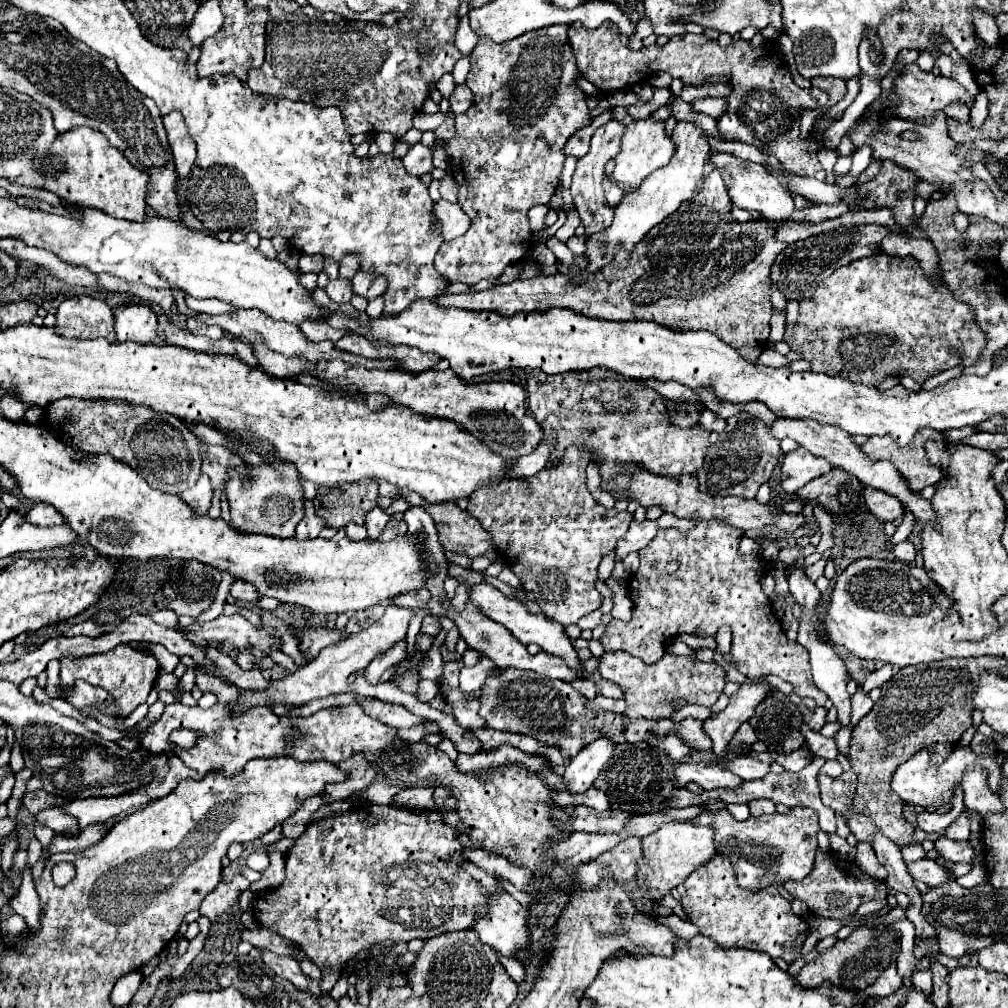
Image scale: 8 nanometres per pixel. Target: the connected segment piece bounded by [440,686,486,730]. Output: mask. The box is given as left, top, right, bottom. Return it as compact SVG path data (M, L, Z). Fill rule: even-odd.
M442 686L440 690L442 690L444 700L454 704L454 718L460 728L464 728L464 730L486 728L484 718L480 718L480 714L478 714L478 708L480 708L478 700L470 698L470 694L462 694L458 688L448 690L446 686Z

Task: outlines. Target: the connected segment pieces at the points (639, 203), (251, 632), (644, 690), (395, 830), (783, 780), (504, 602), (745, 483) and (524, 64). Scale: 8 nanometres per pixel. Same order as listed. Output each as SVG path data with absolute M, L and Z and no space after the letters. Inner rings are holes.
M680 120L676 122L676 128L674 128L674 134L672 134L672 140L676 144L676 152L670 160L668 166L652 172L634 192L626 194L626 198L622 200L622 204L614 210L614 222L612 226L602 232L602 234L596 234L588 240L588 252L586 252L586 258L588 258L588 268L586 270L578 270L574 266L566 266L566 264L558 264L562 274L570 276L574 282L580 282L582 276L588 276L592 272L596 272L600 266L606 266L614 260L614 254L616 254L616 248L618 244L622 244L626 250L634 250L634 246L642 240L642 236L654 228L656 224L660 224L666 216L670 216L672 212L678 210L678 206L686 200L690 200L696 192L696 182L700 180L702 172L704 172L704 166L706 166L706 160L708 160L708 150L710 150L710 144L708 144L708 138L704 136L704 130L700 126L696 126L694 120ZM602 242L610 242L608 244L608 252L604 254L602 252Z
M220 616L218 620L206 622L206 624L192 624L184 628L190 638L202 638L206 642L220 642L226 656L232 656L234 648L246 650L248 644L254 644L262 650L268 650L270 646L280 648L280 642L272 636L268 636L266 628L252 626L244 616Z
M604 652L600 656L598 672L602 678L620 686L626 700L624 716L630 720L670 718L676 712L674 700L710 708L722 694L726 682L726 672L716 662L700 662L690 656L674 656L670 652L666 652L656 664L644 664L640 658L634 658L628 652Z
M362 804L358 808L352 808L350 814L338 814L338 816L330 816L326 820L320 820L320 822L312 822L306 828L306 832L294 842L294 846L286 852L286 878L284 878L284 882L274 890L260 892L254 898L252 914L254 914L254 920L258 920L258 924L262 928L268 928L268 930L276 932L278 936L296 944L300 950L306 952L306 956L322 972L330 974L330 976L324 976L322 982L320 982L322 994L328 994L334 988L334 984L338 982L338 978L340 978L338 974L340 974L342 966L362 948L370 948L374 944L384 946L388 940L390 942L410 942L414 938L428 940L432 936L440 936L440 934L446 934L446 932L468 930L474 918L478 918L480 914L486 914L486 890L466 870L462 870L462 862L466 862L466 860L460 854L460 848L462 848L462 844L454 836L454 830L442 820L442 816L438 812L412 812L412 810L404 810L404 808L396 808L396 806Z
M816 757L815 760L808 764L804 770L800 772L782 772L782 774L768 774L760 780L752 780L752 782L742 782L738 788L718 788L718 790L706 790L702 794L692 794L686 788L678 788L672 790L672 794L666 798L666 808L680 808L680 806L692 806L692 804L708 804L708 802L750 802L754 798L768 798L774 804L786 804L786 806L808 806L812 810L816 810L818 818L820 818L820 830L824 830L826 834L836 834L836 818L834 818L834 810L826 808L820 800L818 794L818 784L816 784L816 774L820 772L821 767L826 760L822 757Z
M490 584L472 586L472 588L470 588L470 600L468 600L468 602L472 602L476 608L480 608L490 620L500 622L502 626L506 626L524 646L528 646L528 644L538 644L544 652L554 654L554 656L560 656L562 660L566 660L566 664L568 664L572 670L576 670L576 674L578 674L580 678L584 678L584 674L582 674L582 670L580 670L578 654L576 654L576 650L574 650L574 646L572 646L572 640L570 640L568 634L564 632L564 626L560 626L558 622L552 622L552 620L546 618L544 614L530 614L528 608L526 608L520 600L504 596L500 590L496 590L496 588L490 586Z
M732 418L720 434L720 442L710 446L704 454L704 466L696 472L700 480L700 490L716 496L754 498L758 488L770 480L780 456L782 450L778 440L768 434L768 428L760 420L738 422Z
M564 24L562 26L550 26L550 28L544 28L544 30L532 30L532 34L522 34L520 38L514 38L512 42L504 42L504 44L494 44L492 38L480 38L480 42L476 44L474 52L470 54L470 74L466 78L466 86L474 92L474 102L472 102L470 110L466 110L464 114L456 116L456 132L454 132L454 136L448 142L436 142L434 146L430 146L430 150L436 150L436 148L444 148L446 150L446 154L450 158L452 176L458 182L458 204L462 206L466 216L470 216L470 220L472 220L472 224L470 224L470 228L468 228L468 232L464 236L456 238L456 240L450 240L450 242L444 242L435 256L434 266L436 270L444 278L448 278L450 282L476 284L476 282L480 282L484 278L500 278L506 266L524 262L528 258L528 252L530 252L530 248L534 244L534 236L532 236L526 212L532 206L536 206L536 204L548 204L550 196L560 186L560 174L562 174L562 166L564 166L564 158L566 158L564 156L564 146L566 146L568 138L576 130L582 130L582 128L586 128L592 122L590 110L586 106L586 94L574 82L576 76L578 76L576 56L572 52L570 44L568 44L568 26L564 26Z

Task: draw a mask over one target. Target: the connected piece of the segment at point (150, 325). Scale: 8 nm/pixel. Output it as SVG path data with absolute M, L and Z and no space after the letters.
M120 304L114 310L116 318L114 318L114 330L116 330L116 338L120 342L132 340L132 342L140 342L140 344L150 344L156 340L158 336L158 318L154 314L154 310L146 304Z

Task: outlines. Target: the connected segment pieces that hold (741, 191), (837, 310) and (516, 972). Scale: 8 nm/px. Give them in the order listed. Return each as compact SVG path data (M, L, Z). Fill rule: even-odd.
M724 152L712 154L710 156L710 162L712 162L712 166L722 168L722 170L726 170L732 176L732 184L728 184L728 196L734 202L734 206L746 208L746 210L758 210L762 214L762 218L768 218L768 220L784 220L784 218L790 218L792 212L796 210L792 198L778 184L778 180L768 174L768 170L762 164L746 162L746 160L736 158L734 154L724 154ZM744 164L748 166L748 170L744 170Z
M878 252L838 268L816 288L812 298L802 300L798 322L786 326L784 342L812 364L812 372L824 372L876 388L886 376L910 376L922 384L928 376L950 370L956 364L972 366L978 362L978 356L986 346L986 336L978 328L972 308L954 300L946 286L936 290L932 280L924 276L918 260L912 256L890 258L888 254Z
M494 950L494 952L496 952L496 956L500 958L500 962L502 962L502 966L506 968L506 972L508 972L516 982L522 982L522 978L524 978L524 966L522 966L516 958L504 956L504 954L500 954L498 950Z

